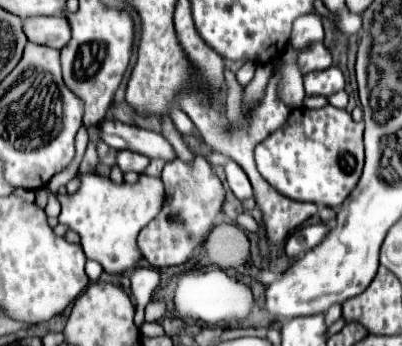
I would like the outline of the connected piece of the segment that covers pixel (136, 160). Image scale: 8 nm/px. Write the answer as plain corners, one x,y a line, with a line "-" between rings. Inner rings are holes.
121,150
119,154
117,154
117,164
119,164
119,168
123,170
123,172
137,172
137,174
141,174
141,172
145,172
145,168
149,166
149,158
147,156
143,156
143,154
137,154
137,152
131,152
131,150

